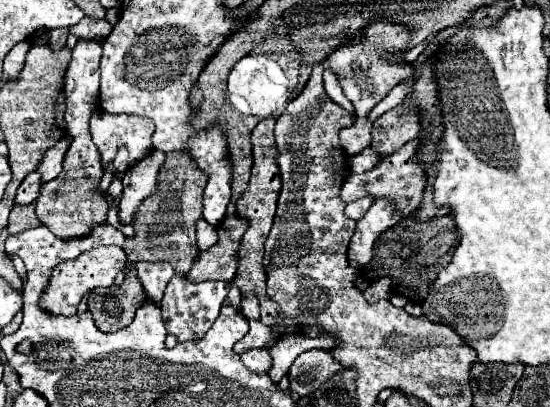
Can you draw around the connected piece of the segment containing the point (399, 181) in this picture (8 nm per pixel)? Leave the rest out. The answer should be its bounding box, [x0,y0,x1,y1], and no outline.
[340,139,426,217]

